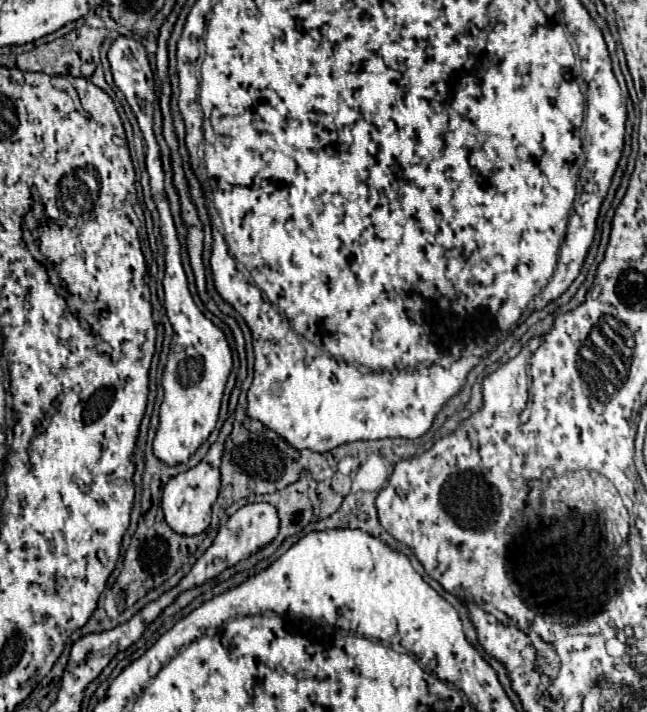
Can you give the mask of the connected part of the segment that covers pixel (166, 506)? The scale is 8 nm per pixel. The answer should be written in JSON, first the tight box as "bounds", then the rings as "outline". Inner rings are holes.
{"bounds":[162,428,230,536],"outline":[[[222,428],[216,444],[212,444],[212,448],[208,450],[208,454],[202,458],[202,462],[178,476],[174,476],[166,486],[164,486],[164,496],[162,496],[162,510],[166,516],[166,524],[178,532],[178,534],[186,534],[186,536],[194,536],[204,532],[210,526],[210,508],[216,502],[218,496],[218,488],[220,488],[220,458],[222,458],[222,450],[224,450],[224,442],[228,438],[230,430]]]}

